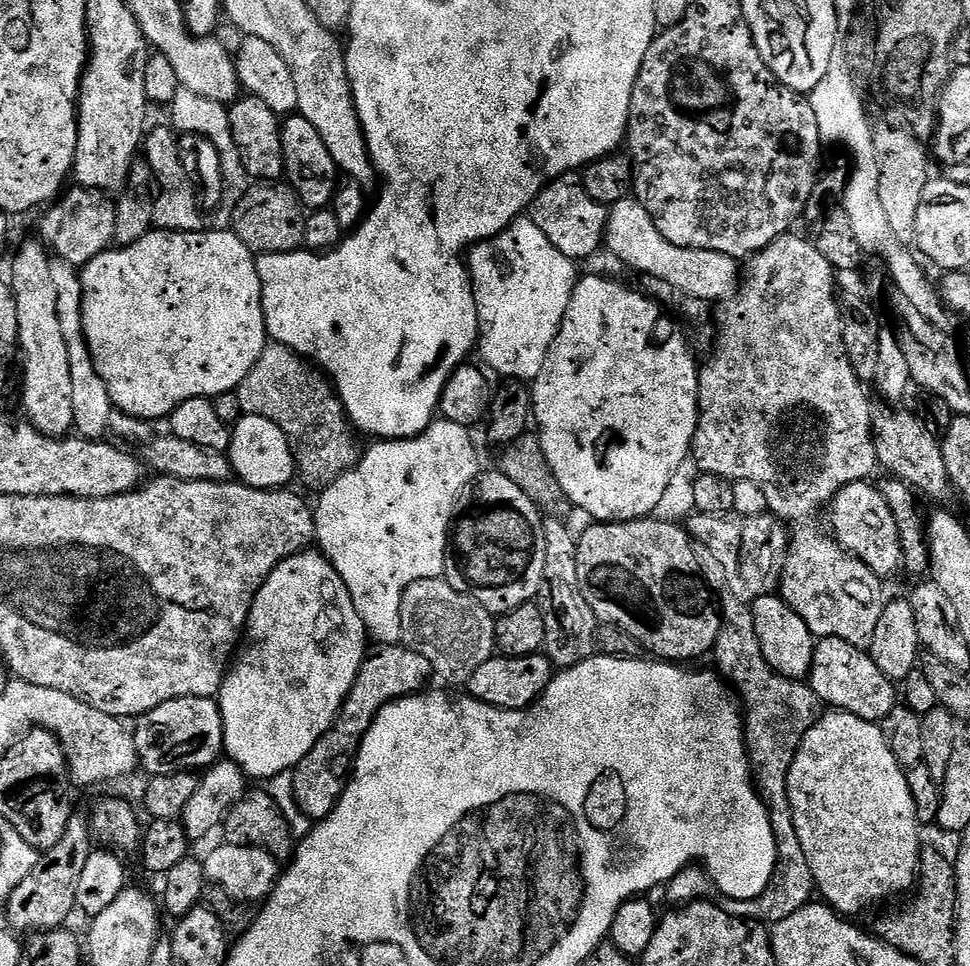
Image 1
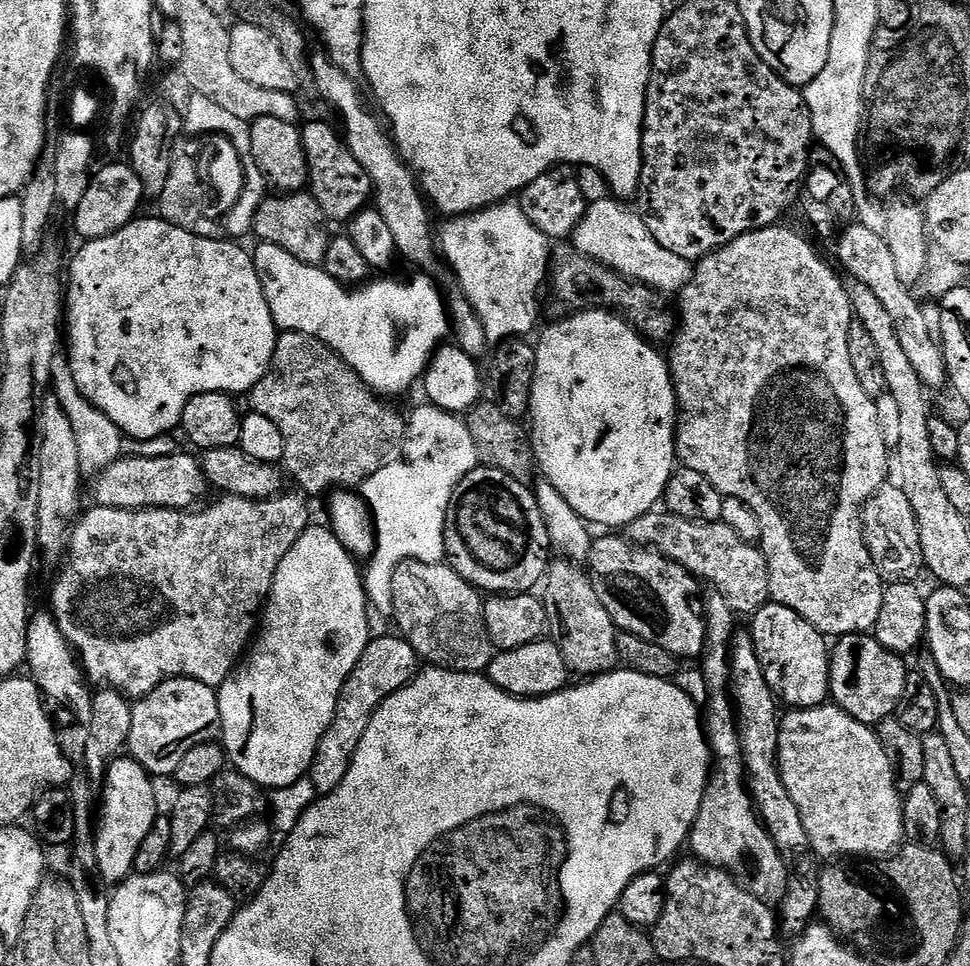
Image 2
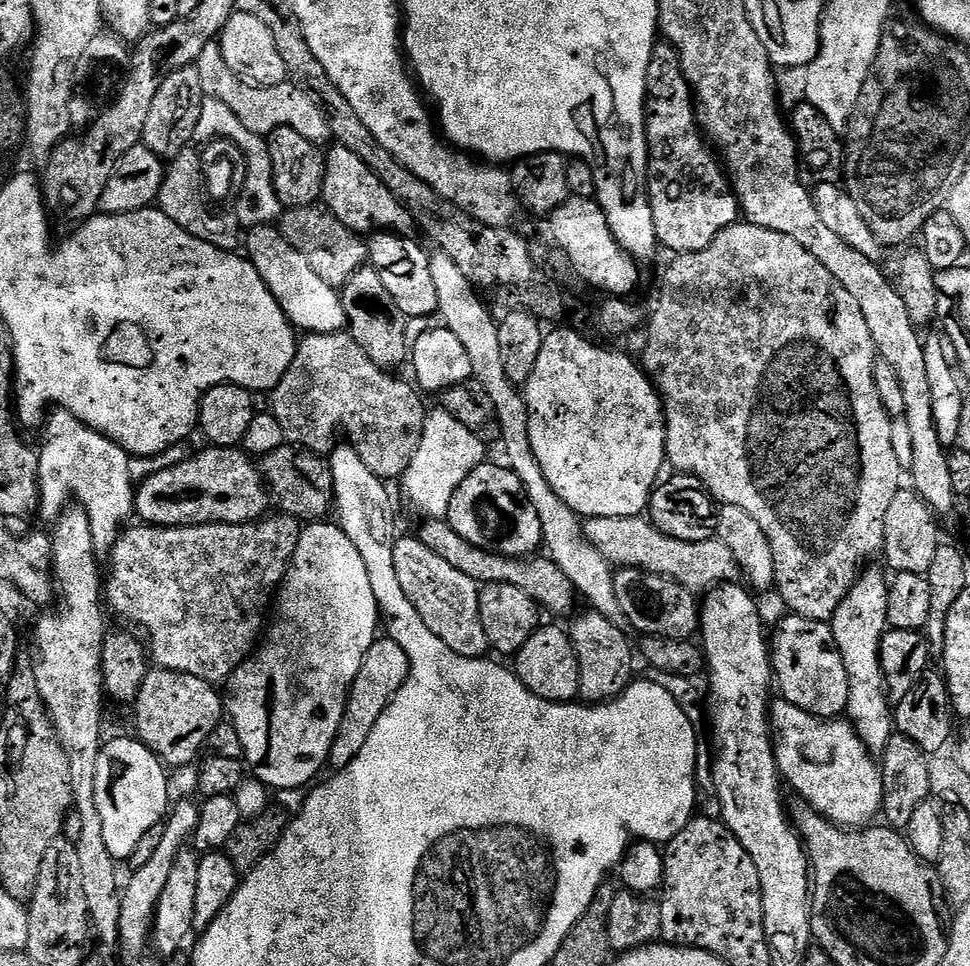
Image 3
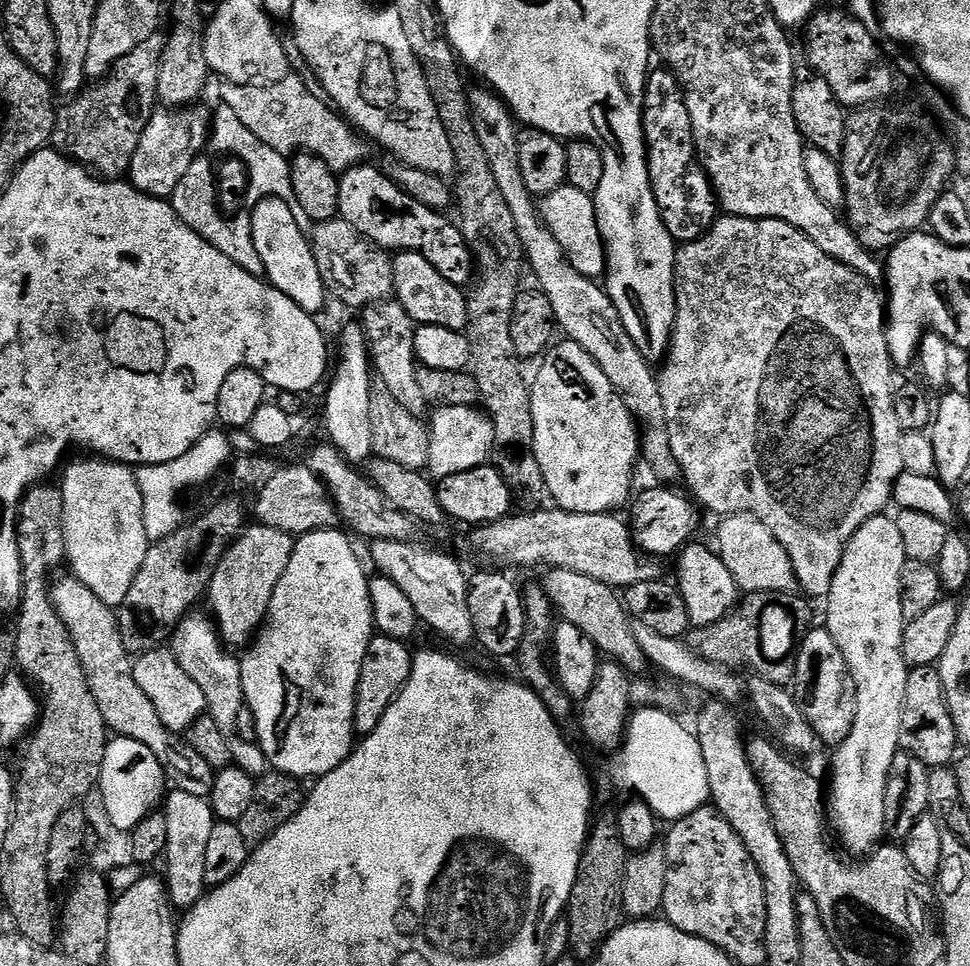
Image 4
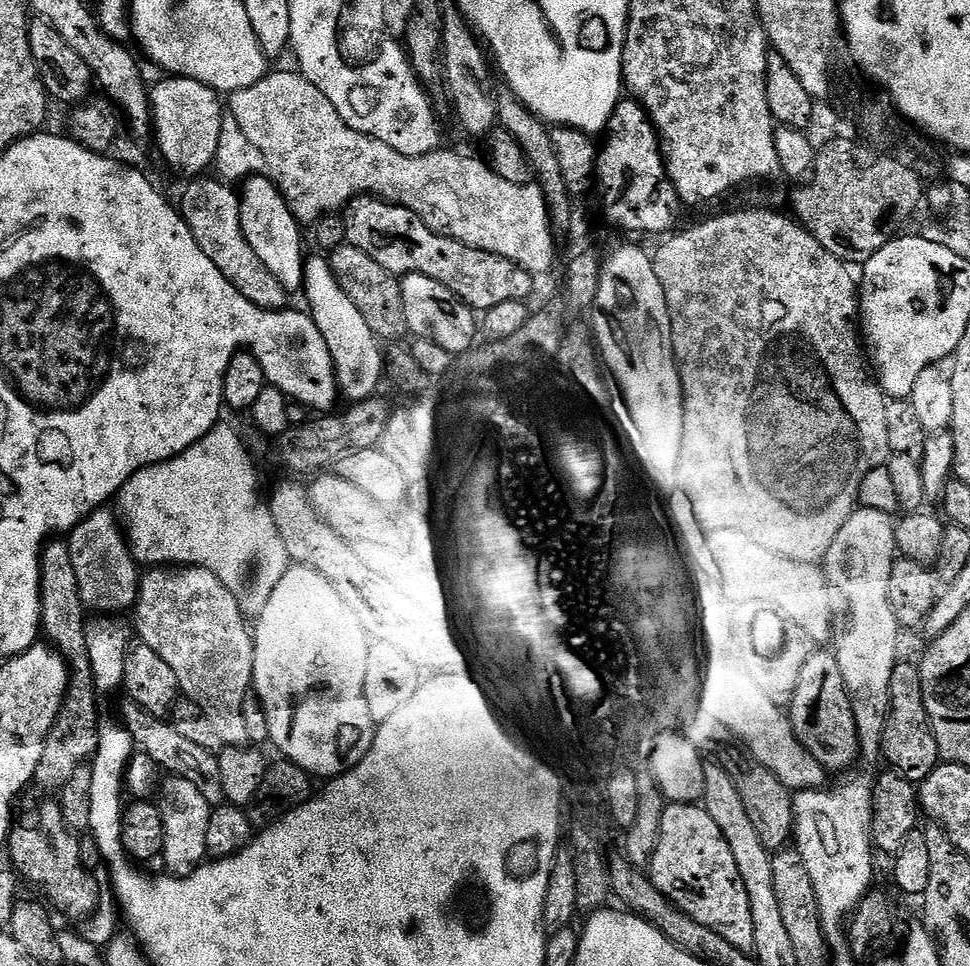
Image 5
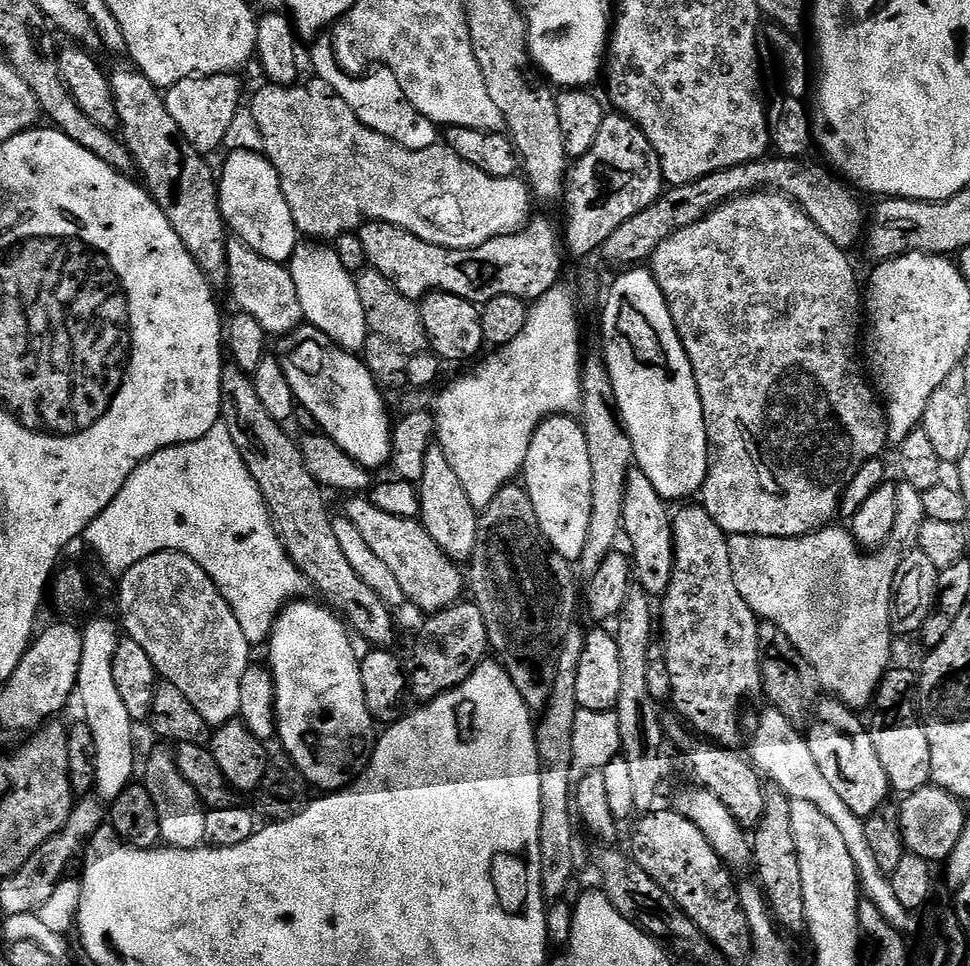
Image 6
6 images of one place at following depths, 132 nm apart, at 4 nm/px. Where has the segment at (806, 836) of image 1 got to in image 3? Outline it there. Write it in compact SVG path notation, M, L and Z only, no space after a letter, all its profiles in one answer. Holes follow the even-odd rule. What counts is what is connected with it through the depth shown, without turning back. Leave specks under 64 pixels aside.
M776 698L770 704L770 735L772 738L772 750L776 753L776 766L782 777L783 783L788 784L797 792L799 799L803 803L808 804L817 812L822 815L832 824L837 824L845 830L860 830L865 826L871 825L875 816L881 815L881 808L883 806L883 778L880 774L877 761L873 755L868 751L868 748L860 740L860 735L856 733L856 729L852 727L847 719L837 718L835 720L822 720L818 716L811 716L806 714L806 710L798 710L798 706L794 706L790 702L786 702L782 698Z

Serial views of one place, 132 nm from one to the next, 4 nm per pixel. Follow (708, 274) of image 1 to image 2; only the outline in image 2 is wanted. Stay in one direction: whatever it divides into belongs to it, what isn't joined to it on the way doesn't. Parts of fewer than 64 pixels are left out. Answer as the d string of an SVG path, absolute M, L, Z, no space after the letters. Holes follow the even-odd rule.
M609 198L589 207L574 233L577 252L602 262L610 270L627 276L629 280L638 280L641 284L650 286L656 292L679 294L692 281L693 261L682 258L659 244L654 234L650 234L643 215L639 211L631 212L624 204L627 203Z

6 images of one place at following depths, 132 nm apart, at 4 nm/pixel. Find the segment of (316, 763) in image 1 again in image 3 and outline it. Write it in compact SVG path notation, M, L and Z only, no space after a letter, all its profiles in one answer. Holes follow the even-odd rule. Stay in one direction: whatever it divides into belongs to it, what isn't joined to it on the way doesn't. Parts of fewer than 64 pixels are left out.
M378 638L366 650L366 658L362 658L362 670L358 670L358 678L354 678L352 689L348 692L348 705L344 707L344 722L340 732L334 738L332 749L328 755L328 764L333 769L345 768L354 758L358 758L358 750L366 746L366 738L370 738L370 730L382 718L386 706L402 690L406 678L410 674L410 658L406 658L406 650L398 646L398 642L387 638Z

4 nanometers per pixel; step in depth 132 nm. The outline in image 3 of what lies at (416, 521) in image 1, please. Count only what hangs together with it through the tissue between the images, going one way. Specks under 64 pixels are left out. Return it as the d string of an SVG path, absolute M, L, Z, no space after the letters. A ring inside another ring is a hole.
M443 410L429 411L424 418L422 442L402 477L405 498L421 512L421 517L447 517L454 490L462 486L462 482L477 466L485 463L484 448L485 441L466 430L458 418Z

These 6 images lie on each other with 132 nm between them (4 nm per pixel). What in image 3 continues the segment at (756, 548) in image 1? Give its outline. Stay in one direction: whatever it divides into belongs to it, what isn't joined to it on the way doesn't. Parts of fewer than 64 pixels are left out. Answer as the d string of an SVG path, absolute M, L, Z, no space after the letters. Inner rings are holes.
M643 515L626 518L590 516L583 521L583 526L584 539L616 570L637 568L674 580L678 586L693 594L707 594L719 584L731 584L742 576L738 562L718 538L706 542L682 542L678 538L670 538L670 534L662 534L662 530L655 528L651 519Z

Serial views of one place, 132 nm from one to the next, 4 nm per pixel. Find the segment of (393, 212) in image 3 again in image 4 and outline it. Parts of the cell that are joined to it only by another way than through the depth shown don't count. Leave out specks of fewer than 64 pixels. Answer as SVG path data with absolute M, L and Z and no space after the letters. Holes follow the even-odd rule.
M364 167L349 168L339 177L342 219L385 250L396 248L422 254L451 284L463 285L464 259L468 256L469 247L463 231L455 223L452 225L447 215L410 198L410 194L403 192L388 177L387 171Z

